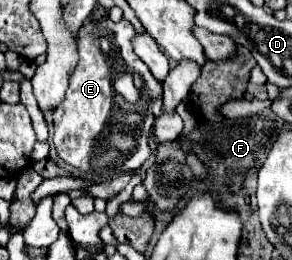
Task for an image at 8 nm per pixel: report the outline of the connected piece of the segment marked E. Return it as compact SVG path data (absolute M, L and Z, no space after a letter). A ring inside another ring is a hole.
M104 17L96 23L84 23L76 35L78 65L70 75L66 99L54 111L54 147L58 157L82 173L98 179L120 177L132 169L142 167L142 163L152 155L148 143L148 135L154 125L152 107L164 91L144 61L134 53L134 35L136 31L126 19L114 23ZM104 45L110 47L108 53L104 51ZM126 73L134 81L134 93L130 97L116 89L118 77ZM134 107L142 111L136 111ZM114 129L124 129L126 145L120 135L114 135Z

